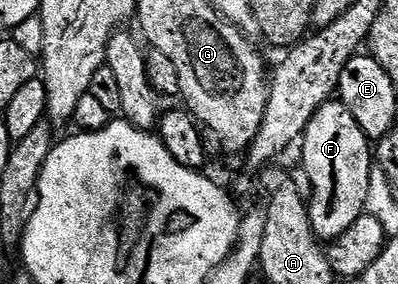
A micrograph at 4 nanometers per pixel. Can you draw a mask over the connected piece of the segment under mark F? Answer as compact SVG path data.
M331 100L322 105L316 112L316 116L308 124L305 134L300 139L301 146L302 160L300 160L300 166L307 170L310 181L308 194L310 223L314 229L314 235L319 240L331 242L344 234L348 228L352 227L352 224L356 223L356 220L366 213L368 180L372 169L372 142L366 137L342 101Z

